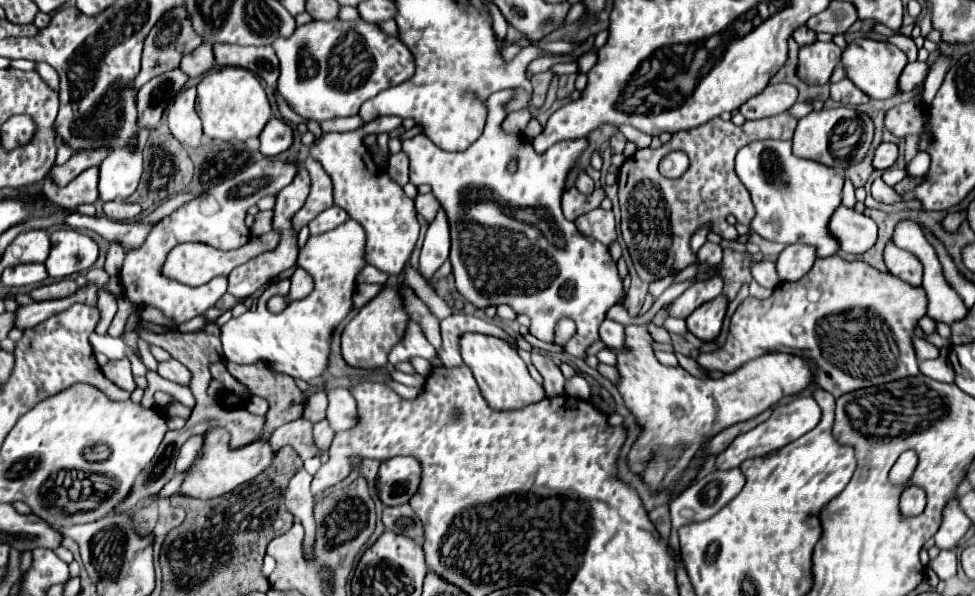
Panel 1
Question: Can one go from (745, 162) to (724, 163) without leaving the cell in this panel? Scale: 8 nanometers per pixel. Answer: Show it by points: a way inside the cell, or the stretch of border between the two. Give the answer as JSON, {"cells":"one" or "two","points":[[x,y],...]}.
{"cells":"two","points":[[750,226],[755,215],[755,209],[750,192],[744,187],[742,180],[736,173],[736,155],[746,145],[753,144],[759,140],[791,140]]}

